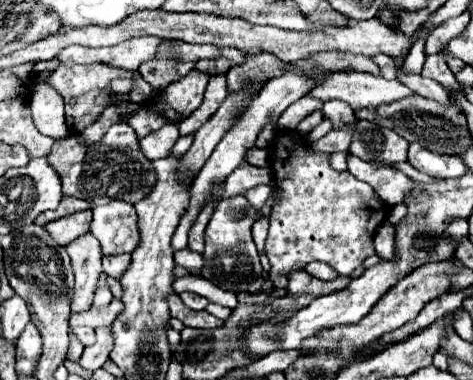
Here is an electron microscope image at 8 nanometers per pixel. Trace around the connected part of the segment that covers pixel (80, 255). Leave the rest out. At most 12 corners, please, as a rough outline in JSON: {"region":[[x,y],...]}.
{"region":[[88,233],[68,243],[76,277],[70,307],[88,311],[102,275],[100,243]]}

